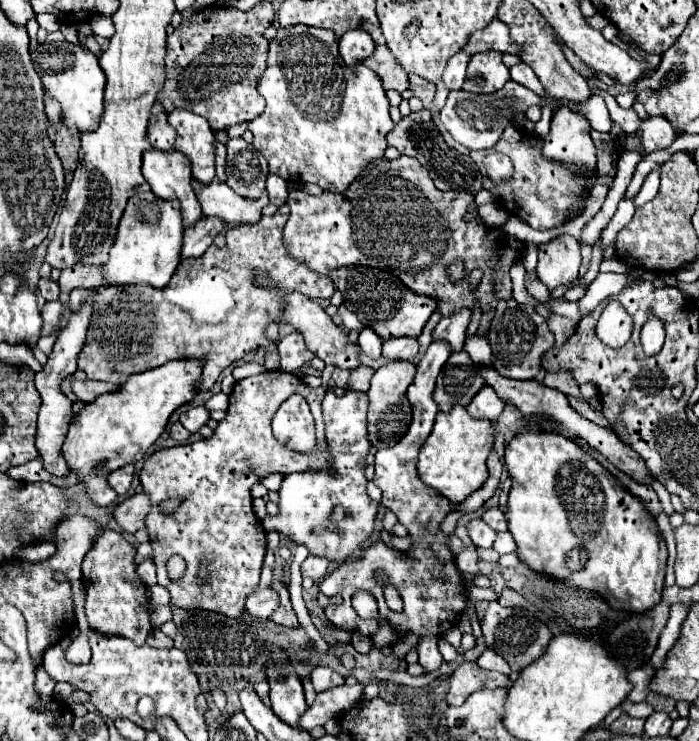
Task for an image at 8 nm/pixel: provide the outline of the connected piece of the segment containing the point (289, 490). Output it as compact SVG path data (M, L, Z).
M332 389L326 391L326 397L322 401L324 411L324 425L326 425L326 443L328 451L332 455L330 471L302 471L286 475L280 487L280 513L276 517L266 517L262 521L266 531L278 531L286 537L290 537L298 545L306 545L312 555L334 559L342 563L352 555L352 551L364 543L366 537L374 531L374 519L378 511L378 503L372 501L366 493L366 457L370 451L370 441L366 433L366 411L368 411L368 395L360 391L346 391L342 397L336 397Z

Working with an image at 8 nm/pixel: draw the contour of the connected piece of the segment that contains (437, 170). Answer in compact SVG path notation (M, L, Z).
M422 109L418 113L410 113L408 117L404 117L394 127L394 131L388 135L388 145L396 147L402 155L416 157L430 171L432 181L442 191L454 189L454 191L468 191L468 193L476 195L482 189L482 173L476 167L476 163L470 157L464 157L464 155L460 157L452 147L446 145L438 127L432 121L432 113L428 109Z

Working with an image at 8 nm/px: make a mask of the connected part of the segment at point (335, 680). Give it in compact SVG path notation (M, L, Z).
M317 666L311 673L311 682L316 693L334 687L334 685L344 685L344 680L340 675L331 671L329 667Z

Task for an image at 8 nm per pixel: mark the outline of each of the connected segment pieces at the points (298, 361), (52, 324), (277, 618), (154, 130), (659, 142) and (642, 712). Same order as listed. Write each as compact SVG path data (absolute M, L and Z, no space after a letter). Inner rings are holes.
M300 331L290 333L288 337L284 337L282 341L278 341L278 351L280 351L280 363L284 371L296 371L298 367L302 367L306 361L310 361L312 357L316 357L304 343L304 337Z
M60 301L44 303L44 307L42 307L42 329L40 329L40 337L42 335L50 335L50 333L56 331L58 321L60 321L60 313L62 313L62 303Z
M272 583L272 587L280 593L280 607L276 609L276 613L272 613L272 621L274 623L280 623L280 625L286 625L286 627L300 627L298 619L296 619L296 613L290 605L290 597L288 597L288 589L284 583Z
M156 101L152 107L150 115L150 125L148 125L148 141L156 149L170 149L176 139L176 129L168 123L168 113L164 113L164 107Z
M650 117L642 121L636 133L640 133L640 139L644 141L644 149L648 149L648 153L668 149L672 141L678 137L676 129L664 117Z
M624 699L622 701L622 709L630 715L630 717L642 717L642 719L646 719L652 711L654 711L654 707L650 705L650 703L632 703L632 701L628 701L628 699Z

